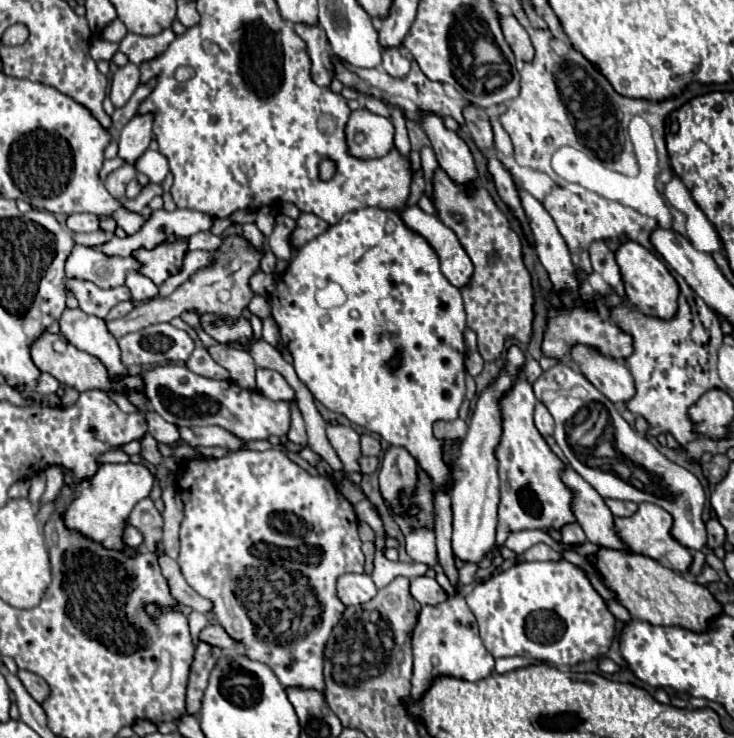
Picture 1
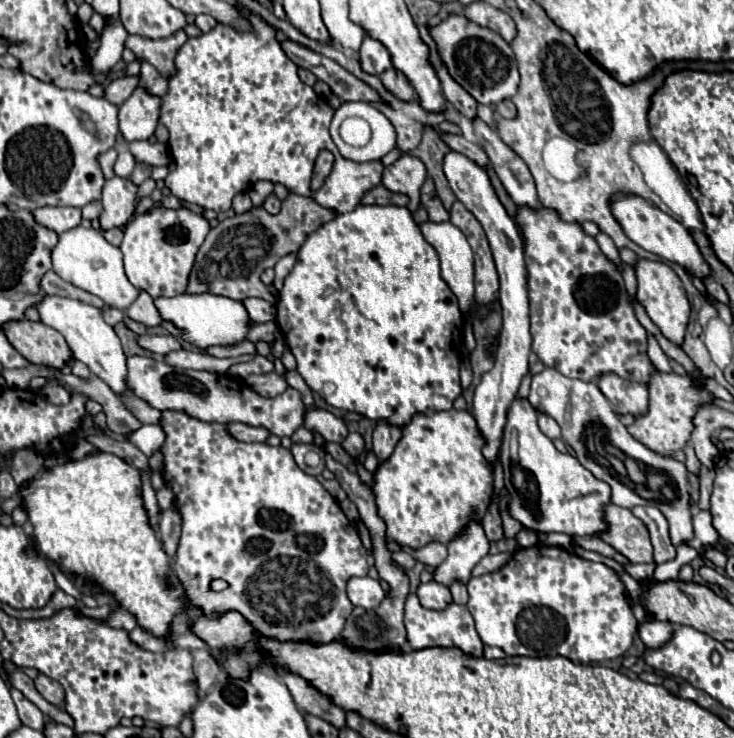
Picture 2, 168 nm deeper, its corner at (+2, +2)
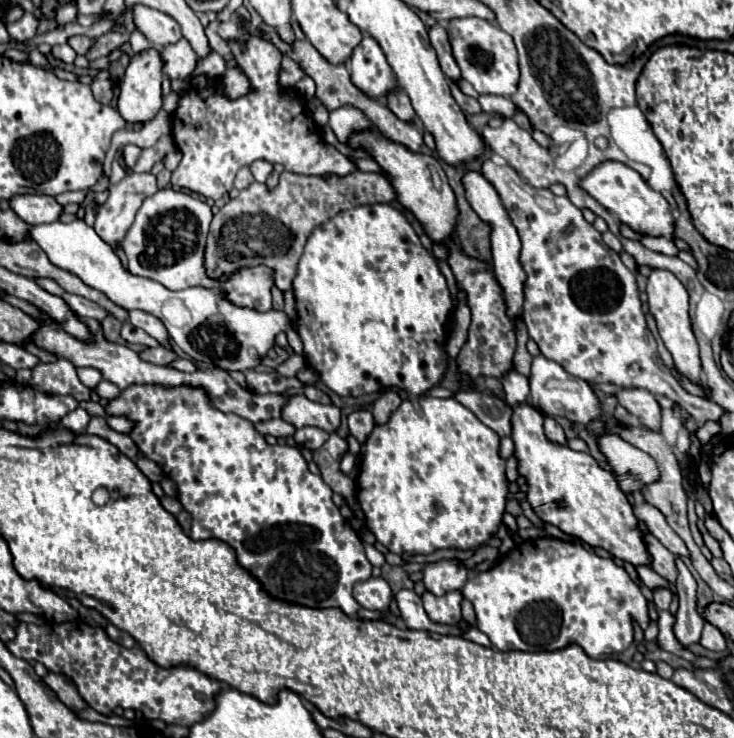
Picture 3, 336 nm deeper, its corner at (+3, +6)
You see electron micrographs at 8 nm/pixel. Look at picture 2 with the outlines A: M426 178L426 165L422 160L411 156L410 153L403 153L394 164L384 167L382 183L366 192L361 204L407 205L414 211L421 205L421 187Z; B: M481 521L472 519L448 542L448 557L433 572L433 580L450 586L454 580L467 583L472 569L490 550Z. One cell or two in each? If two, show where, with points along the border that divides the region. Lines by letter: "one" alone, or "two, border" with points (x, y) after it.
A: two, border (381, 184), (391, 191), (403, 193), (408, 198), (407, 204)
B: one

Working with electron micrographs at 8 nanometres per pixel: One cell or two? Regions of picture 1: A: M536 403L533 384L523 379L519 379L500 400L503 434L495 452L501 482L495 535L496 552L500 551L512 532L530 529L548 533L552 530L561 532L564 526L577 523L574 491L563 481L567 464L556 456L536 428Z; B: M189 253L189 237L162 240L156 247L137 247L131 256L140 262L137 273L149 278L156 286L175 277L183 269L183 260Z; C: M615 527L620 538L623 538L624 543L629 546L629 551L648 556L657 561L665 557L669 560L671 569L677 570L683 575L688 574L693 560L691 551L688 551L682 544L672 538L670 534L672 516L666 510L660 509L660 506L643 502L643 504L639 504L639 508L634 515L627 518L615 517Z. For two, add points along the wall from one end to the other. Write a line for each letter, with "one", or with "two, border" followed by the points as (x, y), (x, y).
A: one
B: one
C: one

